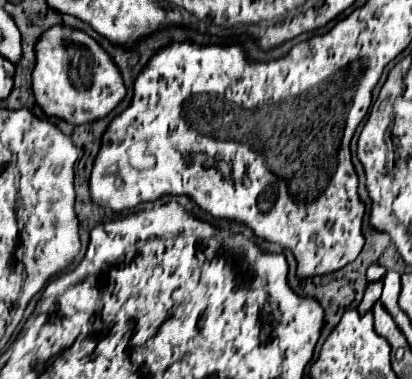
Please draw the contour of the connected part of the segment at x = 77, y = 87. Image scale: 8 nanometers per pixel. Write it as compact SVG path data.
M66 25L52 27L36 43L32 89L36 103L48 117L58 117L72 125L104 119L126 97L122 75L108 53L86 33L74 31Z

